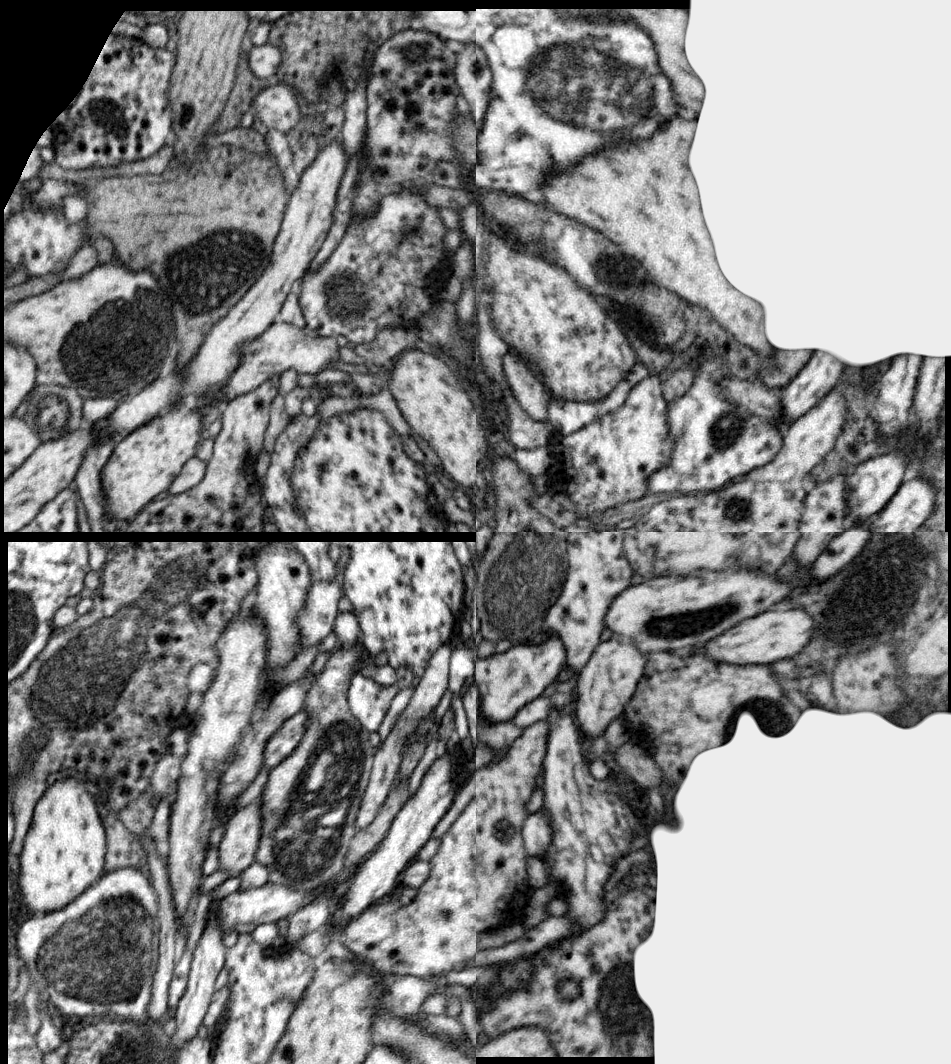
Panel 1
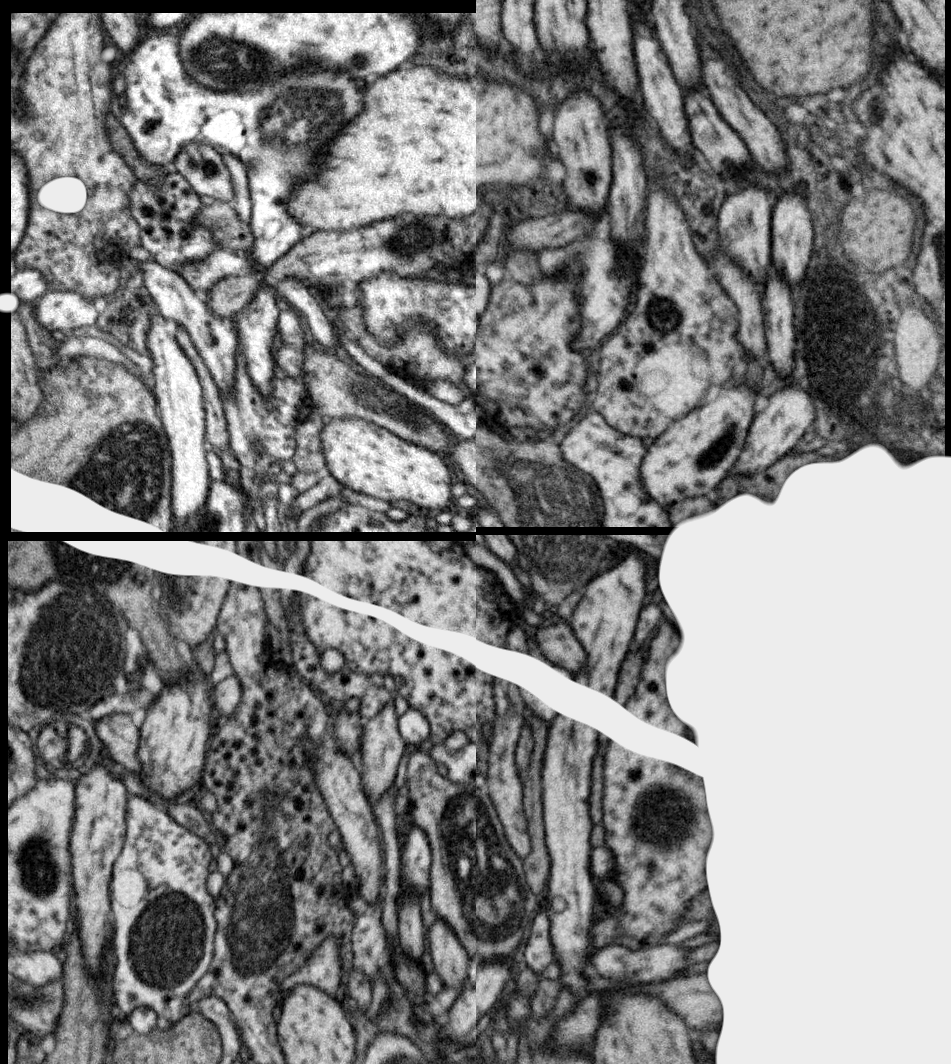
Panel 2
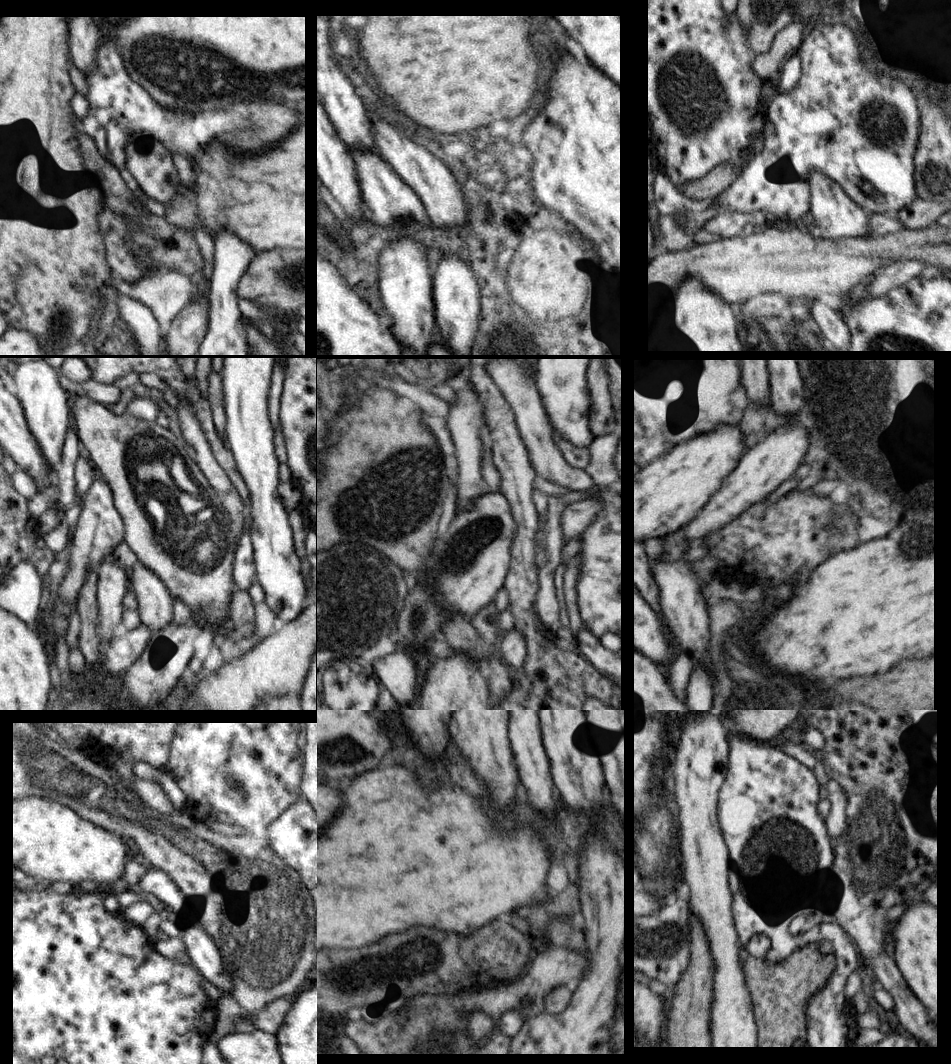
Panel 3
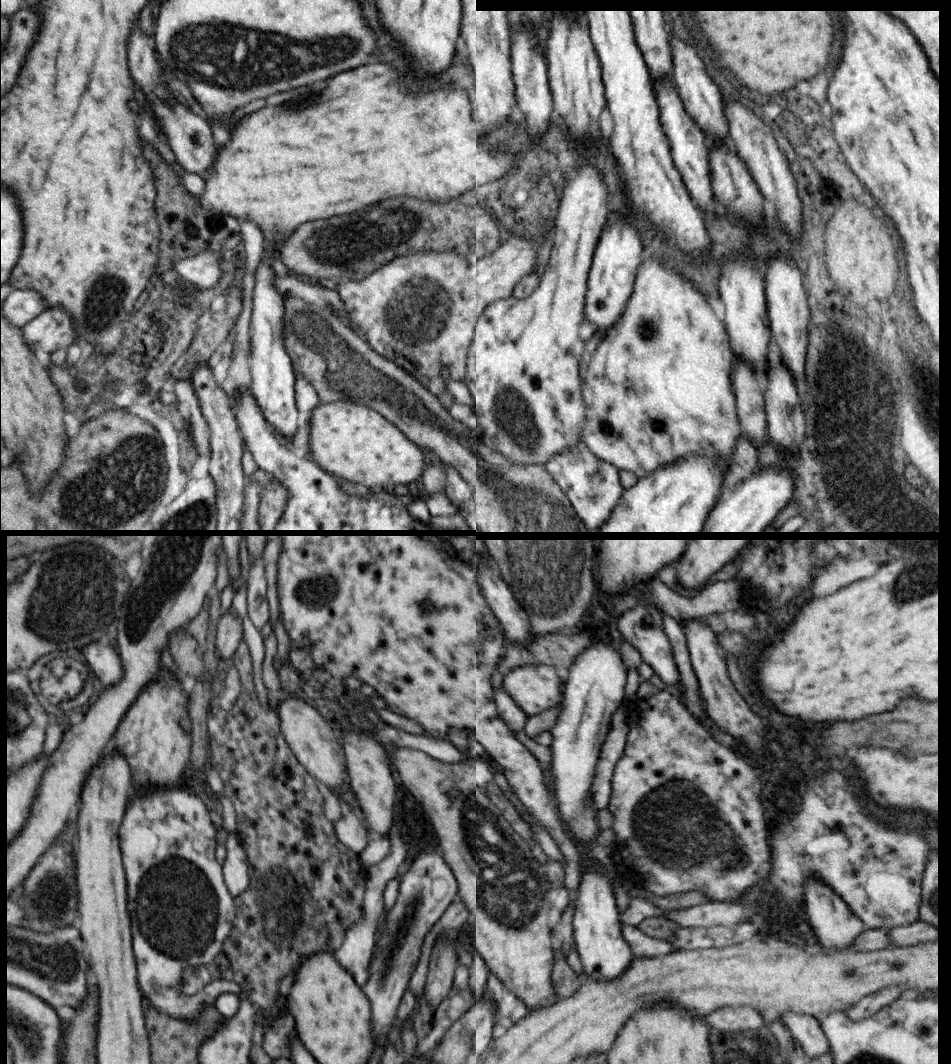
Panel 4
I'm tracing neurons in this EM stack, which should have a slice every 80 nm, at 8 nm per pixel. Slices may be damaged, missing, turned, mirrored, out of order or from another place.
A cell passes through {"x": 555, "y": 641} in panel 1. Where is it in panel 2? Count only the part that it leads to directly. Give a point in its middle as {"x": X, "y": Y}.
{"x": 606, "y": 619}

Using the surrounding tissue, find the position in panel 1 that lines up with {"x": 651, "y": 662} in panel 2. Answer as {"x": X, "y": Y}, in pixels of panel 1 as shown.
{"x": 513, "y": 751}

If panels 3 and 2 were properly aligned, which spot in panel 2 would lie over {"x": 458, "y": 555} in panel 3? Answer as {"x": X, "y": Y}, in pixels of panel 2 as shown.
{"x": 177, "y": 589}

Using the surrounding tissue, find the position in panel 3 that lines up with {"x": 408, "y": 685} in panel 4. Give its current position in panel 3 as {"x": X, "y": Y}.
{"x": 104, "y": 1063}

